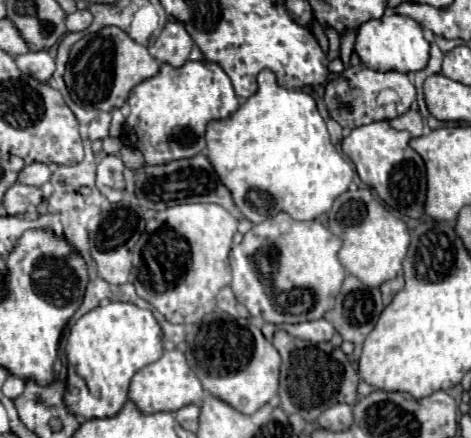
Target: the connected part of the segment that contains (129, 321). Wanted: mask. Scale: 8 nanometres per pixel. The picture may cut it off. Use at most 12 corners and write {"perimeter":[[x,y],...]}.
{"perimeter":[[108,303],[70,329],[68,413],[120,413],[164,353],[152,311]]}

